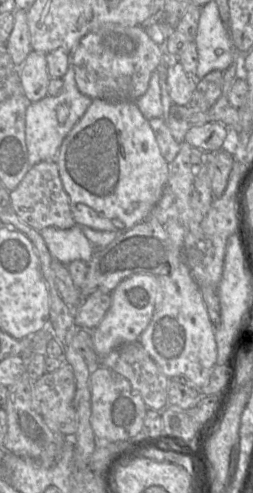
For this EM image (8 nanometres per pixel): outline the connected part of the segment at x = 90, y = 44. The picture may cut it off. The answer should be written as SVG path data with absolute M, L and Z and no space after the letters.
M106 24L99 30L89 32L80 40L71 51L71 64L75 72L75 81L79 91L91 99L106 101L135 102L145 94L148 89L152 73L163 63L167 65L173 59L165 53L163 47L156 44L146 33L143 26L122 26L119 24Z

